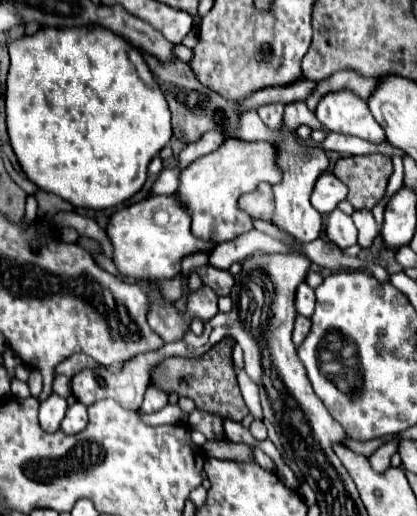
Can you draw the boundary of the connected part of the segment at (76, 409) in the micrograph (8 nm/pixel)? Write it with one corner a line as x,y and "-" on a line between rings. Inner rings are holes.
74,402
72,406
68,406
68,412
66,412
60,428
62,428
66,434
76,434
76,432
84,430
86,424
88,424
86,406
80,404
80,402

